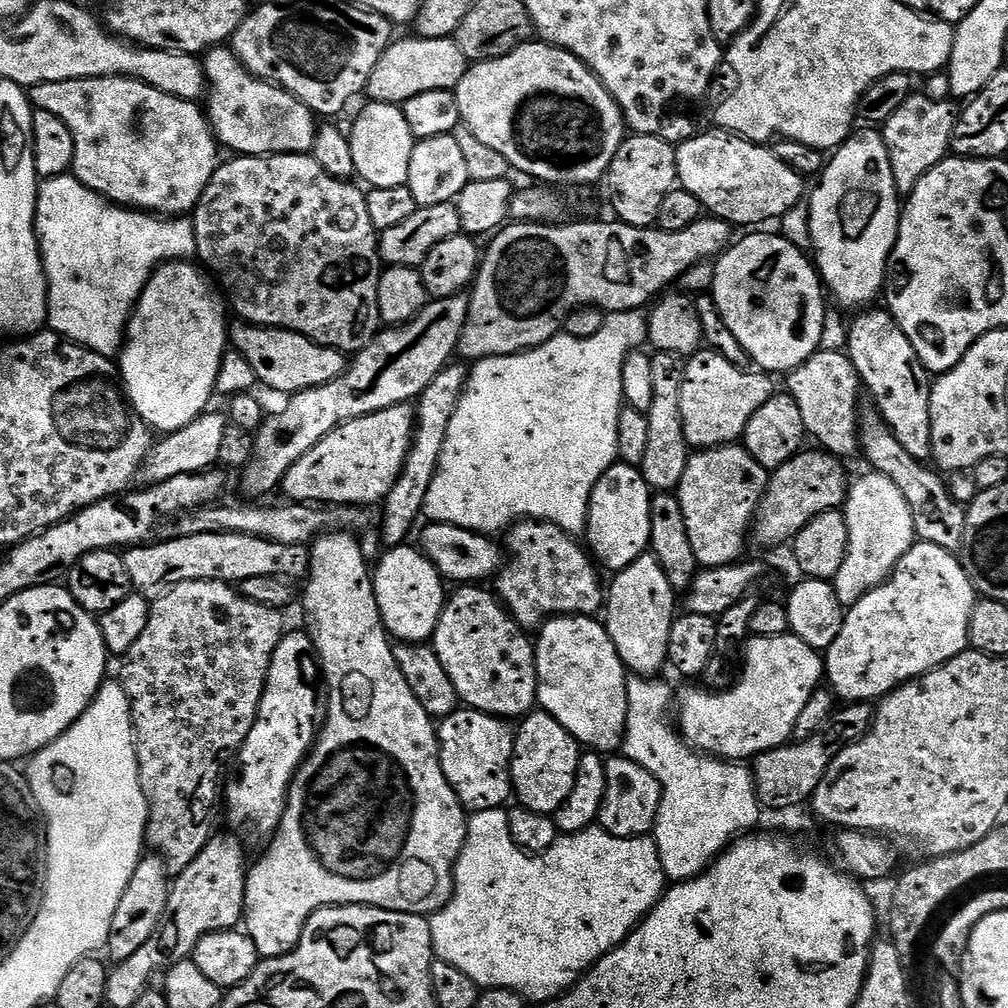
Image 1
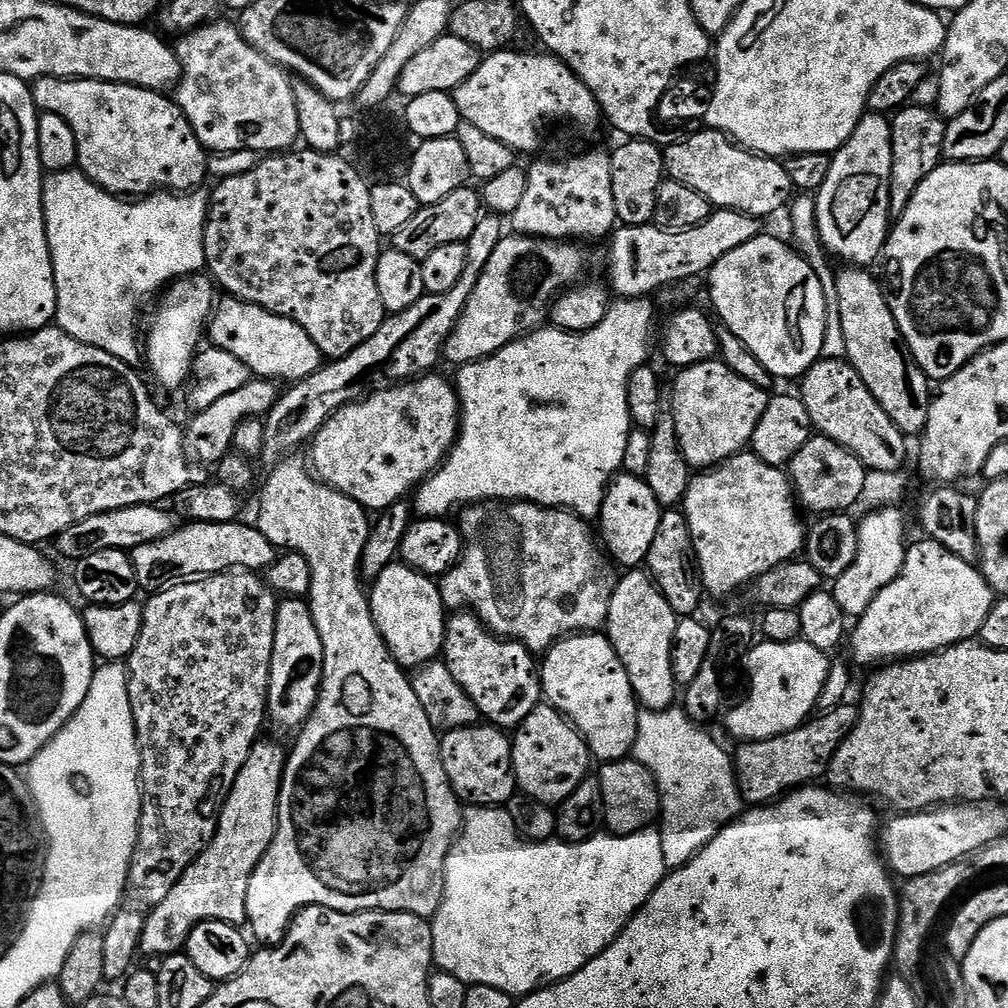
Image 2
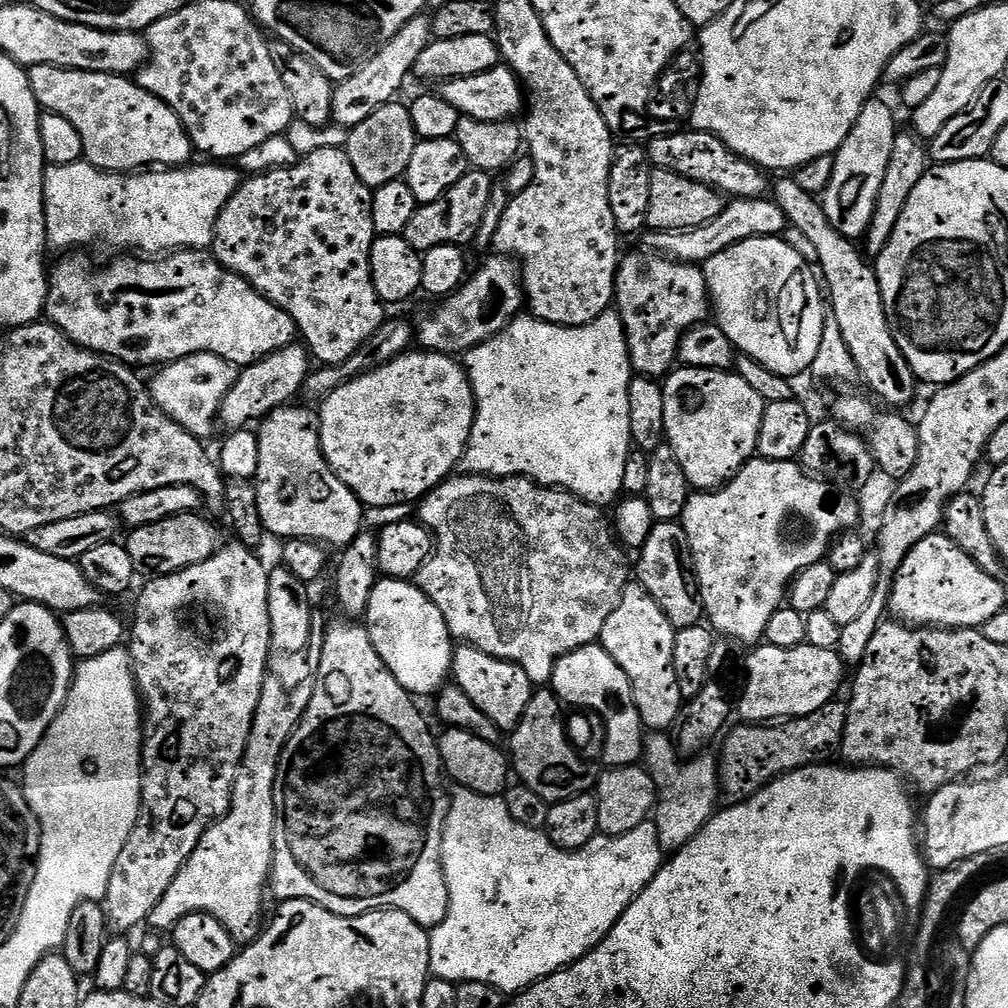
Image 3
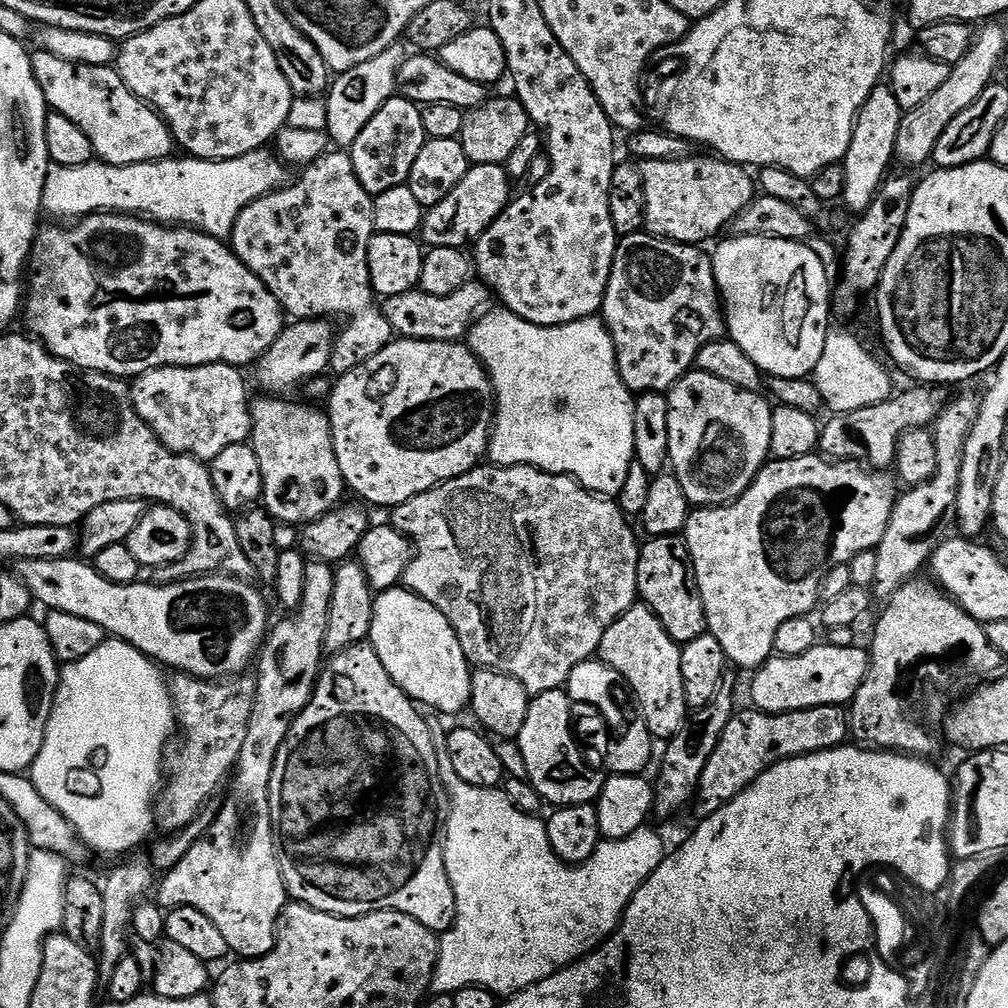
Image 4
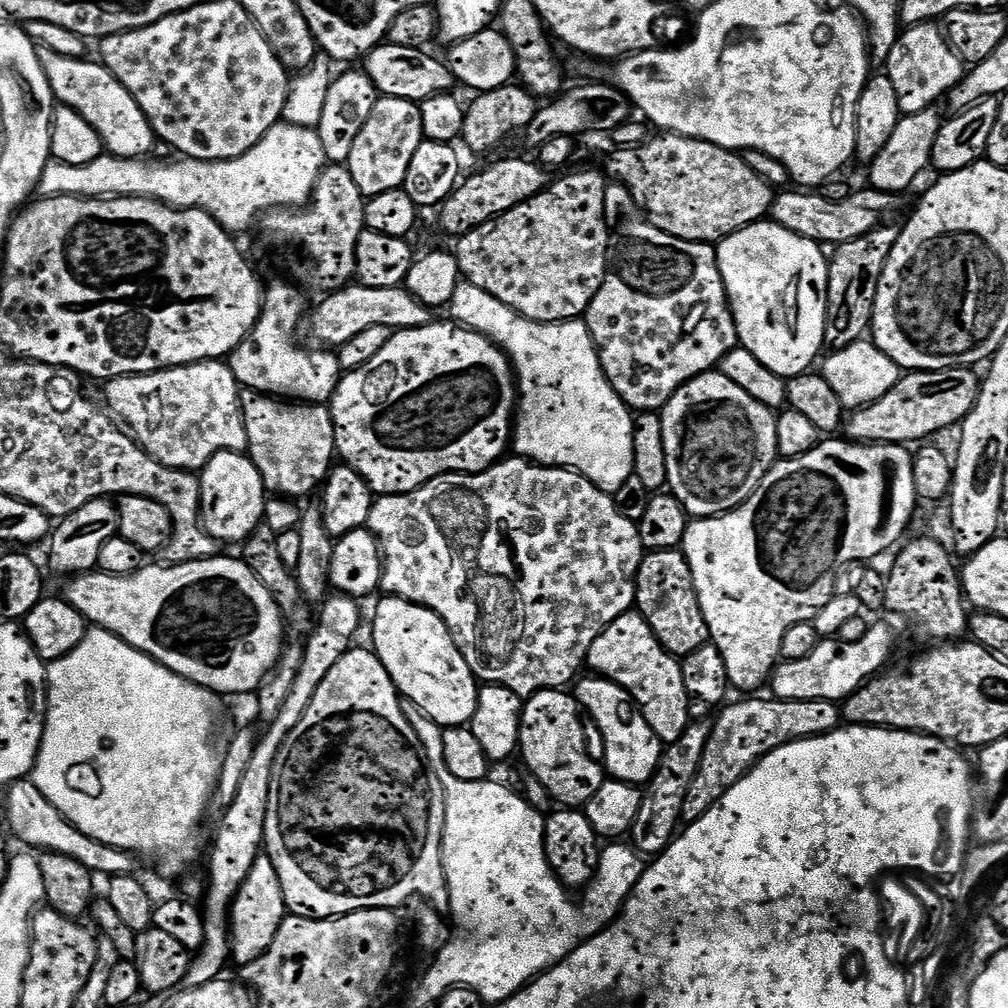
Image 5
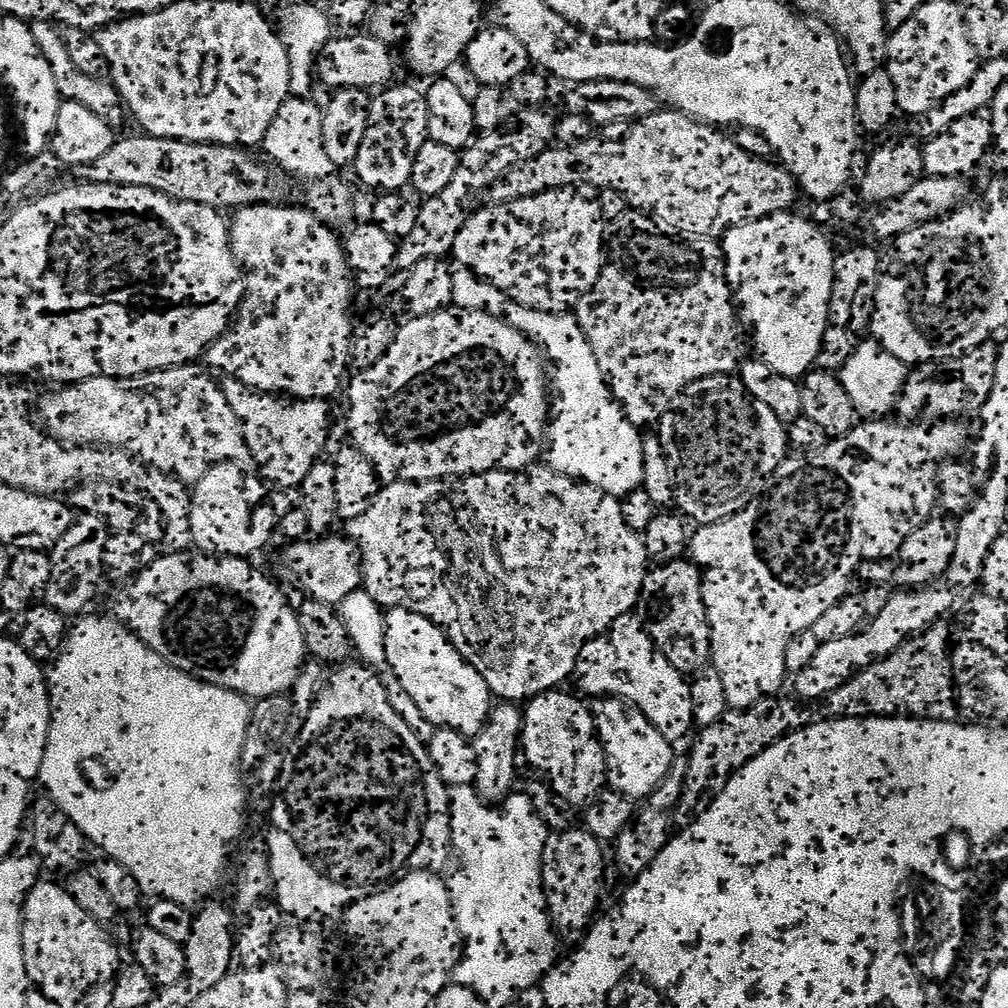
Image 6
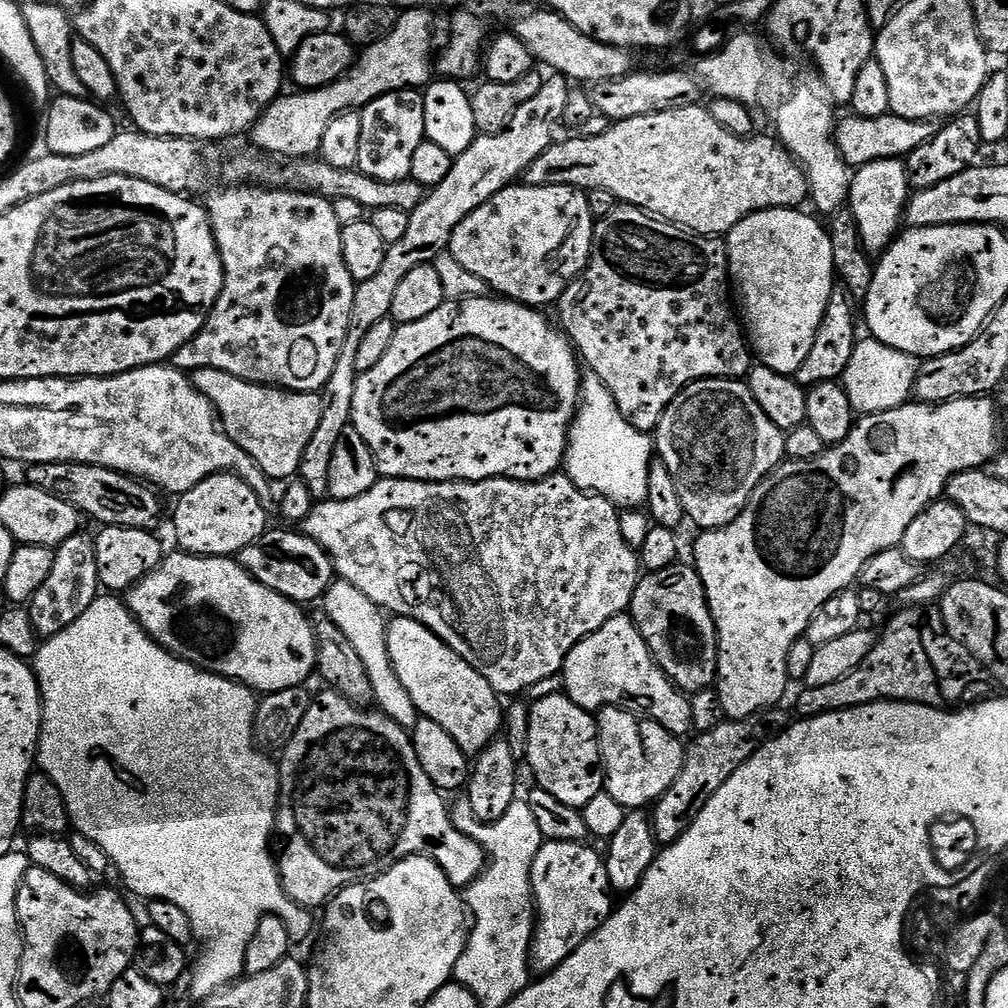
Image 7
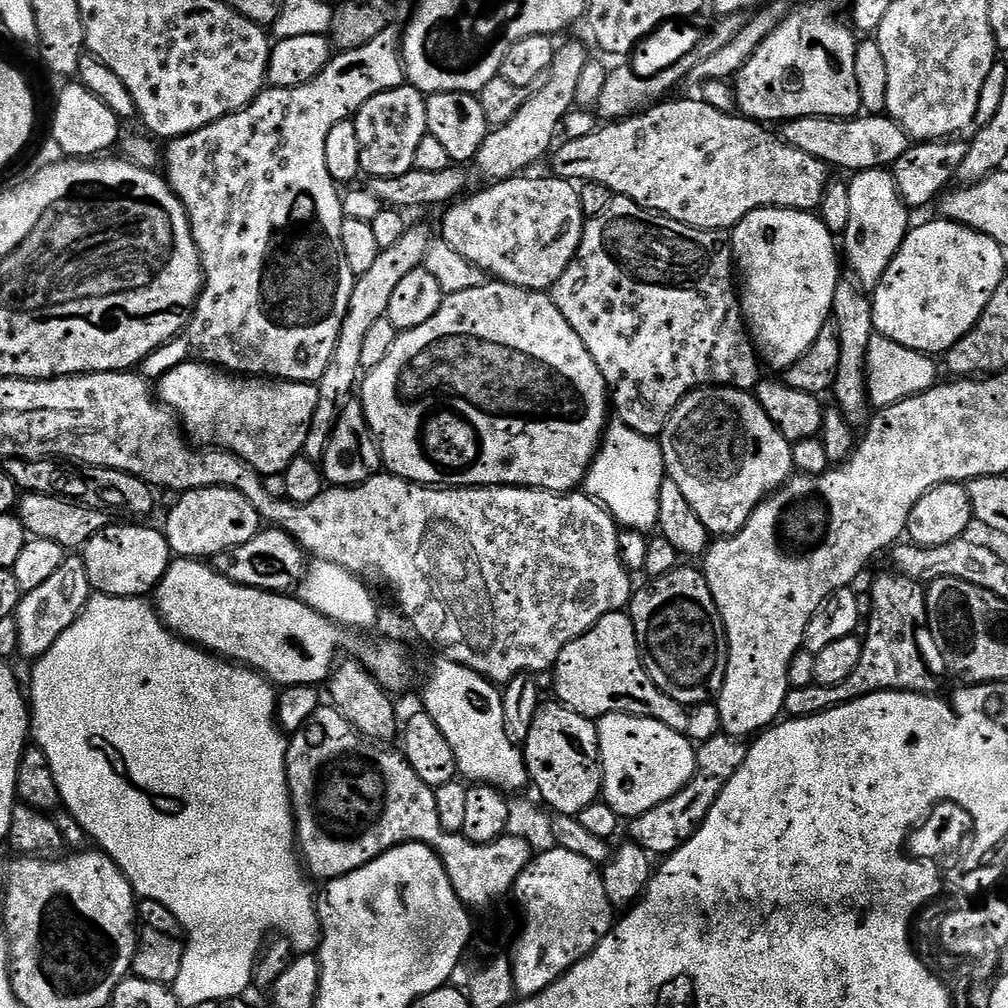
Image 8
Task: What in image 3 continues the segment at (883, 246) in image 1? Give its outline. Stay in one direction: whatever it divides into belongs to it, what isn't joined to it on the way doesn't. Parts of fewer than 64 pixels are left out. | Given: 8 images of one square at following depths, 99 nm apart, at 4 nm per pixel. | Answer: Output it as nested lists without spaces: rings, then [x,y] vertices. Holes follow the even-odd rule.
[[[879,98],[870,99],[862,106],[846,142],[842,142],[834,154],[834,178],[830,178],[822,203],[830,225],[848,240],[856,242],[867,237],[868,227],[874,218],[878,190],[882,190],[882,178],[886,178],[886,166],[890,166],[897,131],[896,116],[891,106]]]

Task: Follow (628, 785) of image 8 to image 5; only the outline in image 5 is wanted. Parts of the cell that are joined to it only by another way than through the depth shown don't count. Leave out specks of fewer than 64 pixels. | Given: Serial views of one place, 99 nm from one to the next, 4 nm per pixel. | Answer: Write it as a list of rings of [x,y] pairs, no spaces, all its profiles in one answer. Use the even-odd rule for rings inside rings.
[[[592,674],[589,677],[589,680],[581,679],[575,685],[574,695],[581,709],[587,715],[588,712],[592,715],[592,720],[604,739],[602,763],[605,773],[613,780],[637,786],[647,785],[658,770],[665,745],[660,743],[654,730],[650,730],[650,722],[646,722],[636,701],[625,688],[613,680],[605,680],[603,676]]]

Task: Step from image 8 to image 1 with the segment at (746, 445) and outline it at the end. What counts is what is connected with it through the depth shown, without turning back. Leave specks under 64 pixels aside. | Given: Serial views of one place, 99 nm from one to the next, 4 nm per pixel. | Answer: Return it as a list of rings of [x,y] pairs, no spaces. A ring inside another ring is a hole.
[[[701,350],[687,357],[682,382],[682,430],[689,449],[732,446],[743,437],[746,422],[754,418],[754,410],[774,395],[773,377],[760,370],[737,367],[713,350]]]

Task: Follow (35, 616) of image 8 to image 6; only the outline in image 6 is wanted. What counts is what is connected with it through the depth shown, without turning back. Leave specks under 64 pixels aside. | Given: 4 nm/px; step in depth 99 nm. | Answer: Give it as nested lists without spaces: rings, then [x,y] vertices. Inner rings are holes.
[[[80,514],[73,519],[70,530],[62,534],[50,553],[50,582],[42,597],[43,603],[66,618],[79,617],[87,609],[84,607],[95,598],[100,579],[106,576],[102,554],[109,535],[109,526],[102,518]]]

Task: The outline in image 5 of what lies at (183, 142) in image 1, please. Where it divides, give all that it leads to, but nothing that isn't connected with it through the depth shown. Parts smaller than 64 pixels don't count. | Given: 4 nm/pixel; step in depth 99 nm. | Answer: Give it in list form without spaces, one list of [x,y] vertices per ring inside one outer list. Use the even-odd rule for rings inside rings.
[[[40,48],[40,61],[42,70],[50,82],[53,97],[63,107],[73,108],[94,130],[98,130],[98,138],[102,138],[105,149],[113,156],[120,156],[124,160],[144,158],[149,155],[155,144],[158,144],[156,132],[150,126],[142,106],[134,102],[134,94],[110,74],[103,63],[91,64],[91,59],[75,60],[62,58],[62,54],[54,54],[54,50]]]

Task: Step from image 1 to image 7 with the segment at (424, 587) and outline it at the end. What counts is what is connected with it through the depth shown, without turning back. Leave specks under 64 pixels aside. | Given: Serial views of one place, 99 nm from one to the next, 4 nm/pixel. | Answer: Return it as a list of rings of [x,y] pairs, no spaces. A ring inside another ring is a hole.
[[[396,616],[387,621],[388,649],[394,674],[406,686],[417,713],[425,720],[438,722],[458,746],[469,754],[479,754],[501,735],[506,712],[501,697],[442,638],[438,638],[422,622],[408,616]]]

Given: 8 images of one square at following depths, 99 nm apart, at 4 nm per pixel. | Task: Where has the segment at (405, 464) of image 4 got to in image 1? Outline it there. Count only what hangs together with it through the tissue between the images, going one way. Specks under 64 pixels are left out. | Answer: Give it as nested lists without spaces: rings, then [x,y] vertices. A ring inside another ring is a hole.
[[[411,403],[392,405],[346,421],[290,466],[282,481],[282,492],[289,501],[315,502],[320,506],[379,505],[400,476],[415,426],[416,413]]]

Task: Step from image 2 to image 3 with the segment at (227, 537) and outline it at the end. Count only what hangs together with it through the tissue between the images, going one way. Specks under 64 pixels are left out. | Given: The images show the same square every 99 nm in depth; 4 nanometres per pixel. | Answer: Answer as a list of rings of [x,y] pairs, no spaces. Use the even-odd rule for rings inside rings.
[[[187,512],[174,518],[166,518],[162,522],[131,529],[127,533],[129,536],[128,540],[126,539],[126,547],[130,562],[134,562],[137,573],[144,578],[169,576],[195,566],[198,562],[204,562],[214,555],[218,549],[216,528],[202,517],[203,515],[195,512]]]

